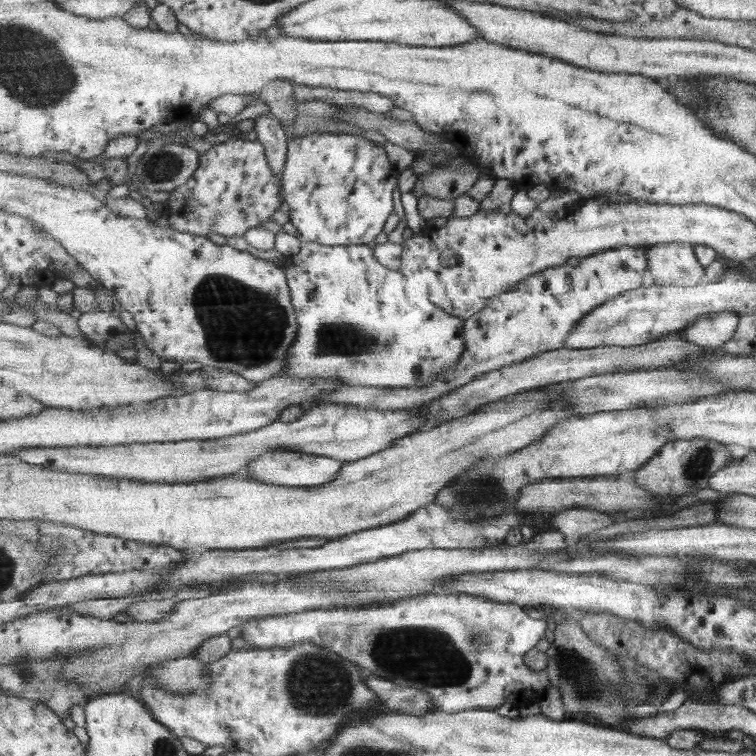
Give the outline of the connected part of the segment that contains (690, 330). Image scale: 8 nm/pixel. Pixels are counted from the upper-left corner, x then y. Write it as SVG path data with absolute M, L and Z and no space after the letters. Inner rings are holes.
M709 313L680 332L689 342L715 350L735 336L739 323L740 314Z

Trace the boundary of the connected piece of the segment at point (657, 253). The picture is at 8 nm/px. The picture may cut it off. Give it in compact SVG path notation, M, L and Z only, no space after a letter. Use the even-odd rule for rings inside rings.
M661 243L648 246L648 270L652 273L654 284L666 287L694 287L705 283L705 267L699 262L694 245L685 243Z

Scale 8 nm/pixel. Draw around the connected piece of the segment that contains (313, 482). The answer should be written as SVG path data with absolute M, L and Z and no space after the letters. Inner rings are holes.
M277 450L276 452L266 452L263 456L252 460L245 470L257 481L264 482L265 484L288 487L315 487L333 482L338 478L346 463L344 460L337 460L333 457L317 456L289 450Z

